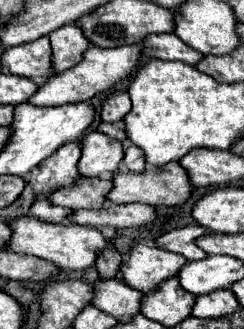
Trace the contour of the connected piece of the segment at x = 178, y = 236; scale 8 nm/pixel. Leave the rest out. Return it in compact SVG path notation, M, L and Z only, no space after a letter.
M198 224L178 228L178 230L172 230L172 232L164 234L164 236L160 236L158 246L168 250L168 252L182 254L188 260L202 260L208 254L196 246L196 238L200 238L204 234L208 234L208 230L204 226L198 226Z

